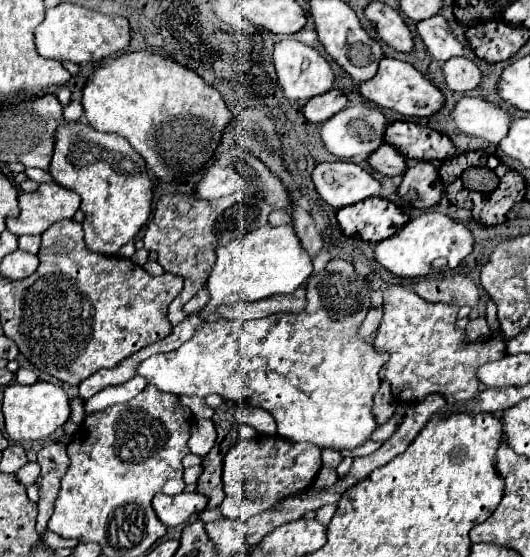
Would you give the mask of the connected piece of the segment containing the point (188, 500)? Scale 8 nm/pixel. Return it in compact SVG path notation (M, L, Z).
M181 492L177 496L157 494L153 498L153 508L165 526L183 524L189 516L201 512L207 506L207 496L199 492Z

